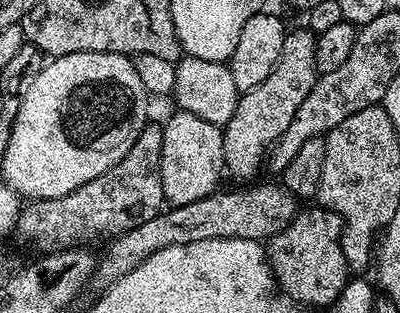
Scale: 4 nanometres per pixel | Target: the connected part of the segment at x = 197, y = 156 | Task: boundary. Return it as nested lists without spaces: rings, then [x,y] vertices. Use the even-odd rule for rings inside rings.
[[[177,109],[175,113],[163,123],[160,171],[165,203],[181,206],[217,193],[224,170],[224,131],[194,112]]]

